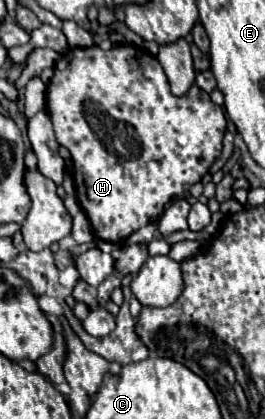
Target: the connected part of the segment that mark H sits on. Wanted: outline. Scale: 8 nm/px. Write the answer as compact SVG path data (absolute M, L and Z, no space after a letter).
M91 46L91 48L71 48L67 50L55 64L55 74L47 86L47 102L45 108L51 116L53 122L53 130L55 130L55 138L61 146L65 146L71 156L73 156L73 182L75 182L75 192L77 192L77 202L83 208L83 212L87 214L91 228L95 232L97 238L105 240L105 242L113 242L113 244L121 244L129 238L129 234L133 234L135 230L139 230L141 226L145 226L149 220L157 218L163 214L163 206L173 198L173 196L181 196L189 190L191 184L199 182L205 172L209 170L209 166L215 162L215 158L221 154L221 140L225 134L225 126L227 126L227 118L221 106L213 104L209 94L203 92L201 88L193 86L185 96L177 98L171 94L169 90L169 80L159 64L159 60L155 56L151 56L147 50L143 48L135 48L135 46L113 46L109 50L101 50L99 46Z

